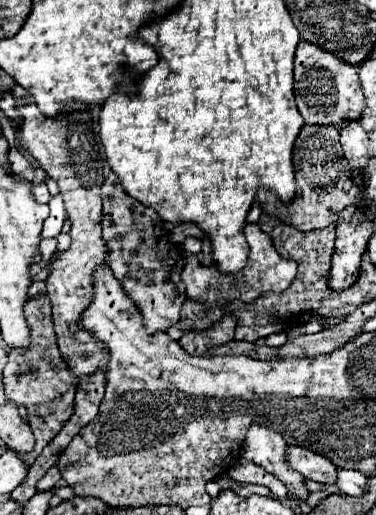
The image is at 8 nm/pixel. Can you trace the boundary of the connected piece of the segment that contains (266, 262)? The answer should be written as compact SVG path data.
M248 223L244 227L244 235L250 245L250 255L248 255L246 267L238 273L224 273L218 267L204 267L196 255L186 255L182 281L186 285L186 293L190 299L198 299L198 301L206 301L206 303L214 305L214 303L226 303L226 299L252 301L252 299L260 297L262 293L288 289L292 279L296 277L298 265L294 261L286 261L284 257L280 257L272 245L270 235L264 233L256 223Z

